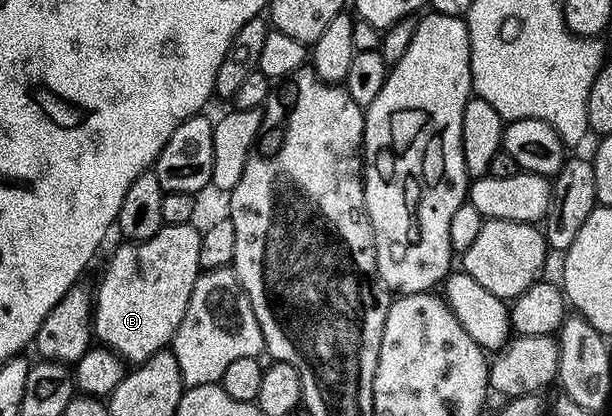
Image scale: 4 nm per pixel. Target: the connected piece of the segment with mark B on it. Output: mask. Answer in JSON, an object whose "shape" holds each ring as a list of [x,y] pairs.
{"shape":[[[193,222],[184,225],[162,226],[156,237],[145,239],[143,243],[123,242],[110,255],[106,268],[102,271],[102,280],[98,291],[93,292],[94,317],[92,335],[101,346],[122,356],[127,364],[137,365],[158,351],[165,351],[171,346],[170,338],[178,331],[178,326],[187,322],[188,301],[192,289],[200,274],[200,241],[202,231],[194,228]]]}

